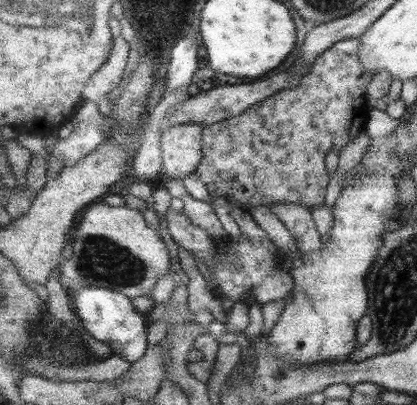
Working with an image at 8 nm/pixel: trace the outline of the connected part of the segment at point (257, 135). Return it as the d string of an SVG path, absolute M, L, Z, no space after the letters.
M361 37L341 40L315 60L314 66L309 68L309 73L296 87L275 92L239 116L205 125L202 148L204 159L197 173L207 183L211 196L225 199L233 196L246 211L259 204L269 207L279 201L299 203L311 210L325 206L325 194L331 178L325 166L325 156L329 150L341 150L355 136L359 136L367 122L366 94L375 73L361 63L357 53L361 48Z

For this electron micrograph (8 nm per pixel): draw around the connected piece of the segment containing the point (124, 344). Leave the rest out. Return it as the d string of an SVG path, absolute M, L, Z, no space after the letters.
M85 286L71 296L77 310L76 314L89 334L105 344L107 342L117 354L132 363L146 355L149 348L149 326L145 324L145 318L136 310L131 297L99 286Z

